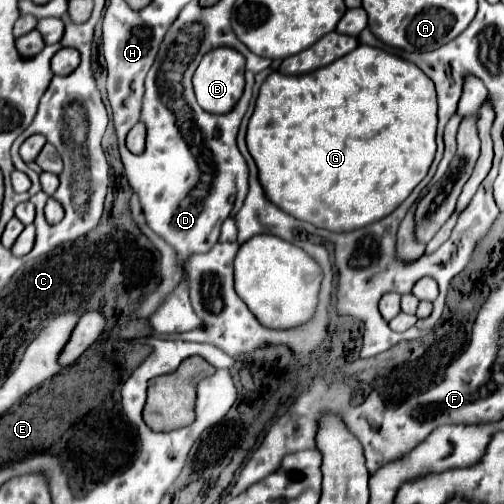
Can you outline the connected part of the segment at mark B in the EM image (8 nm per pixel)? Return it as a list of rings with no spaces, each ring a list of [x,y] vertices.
[[[229,47],[211,49],[201,59],[201,63],[193,75],[193,87],[195,87],[199,105],[209,113],[217,113],[217,115],[229,113],[243,93],[243,85],[245,85],[243,73],[245,73],[245,57],[239,51],[229,49]]]

